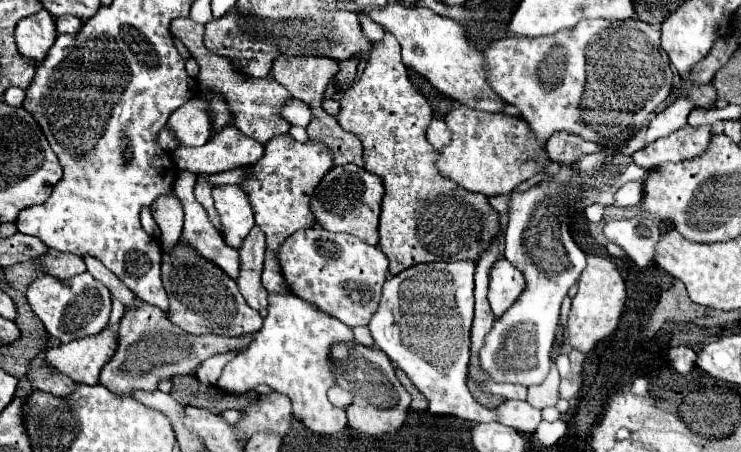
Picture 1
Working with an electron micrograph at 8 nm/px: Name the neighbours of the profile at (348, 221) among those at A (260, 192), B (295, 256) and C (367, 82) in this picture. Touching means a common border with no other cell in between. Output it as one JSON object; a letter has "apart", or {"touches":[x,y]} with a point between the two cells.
{"A":{"touches":[312,193]},"B":{"touches":[345,232]},"C":{"touches":[381,200]}}

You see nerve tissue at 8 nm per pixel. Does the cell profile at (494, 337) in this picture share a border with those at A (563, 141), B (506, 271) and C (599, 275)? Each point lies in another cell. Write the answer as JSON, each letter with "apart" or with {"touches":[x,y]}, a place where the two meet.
{"A":{"touches":[578,159]},"B":{"touches":[524,282]},"C":{"touches":[583,270]}}

